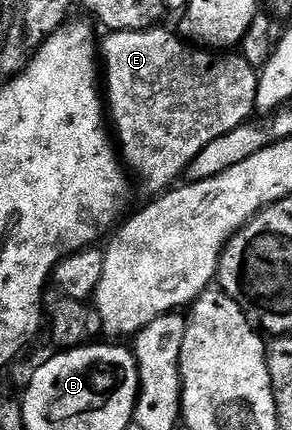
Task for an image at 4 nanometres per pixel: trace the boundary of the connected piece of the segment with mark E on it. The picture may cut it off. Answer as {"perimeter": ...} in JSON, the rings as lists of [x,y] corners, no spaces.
{"perimeter":[[[161,29],[114,30],[106,33],[104,35],[106,38],[102,37],[99,42],[99,58],[103,63],[103,82],[107,87],[107,114],[111,119],[112,129],[115,131],[115,142],[119,147],[120,157],[123,159],[124,165],[135,175],[135,178],[135,173],[137,173],[142,188],[150,190],[150,195],[153,196],[168,191],[178,181],[176,178],[188,171],[195,156],[199,156],[203,152],[203,148],[207,148],[207,144],[219,140],[219,136],[227,136],[227,132],[246,125],[252,119],[249,117],[257,110],[257,79],[259,77],[258,67],[256,65],[253,67],[247,59],[240,58],[237,52],[214,52],[208,48],[198,48],[196,45],[187,44],[186,39],[178,36],[174,31],[173,35],[171,31]]]}

